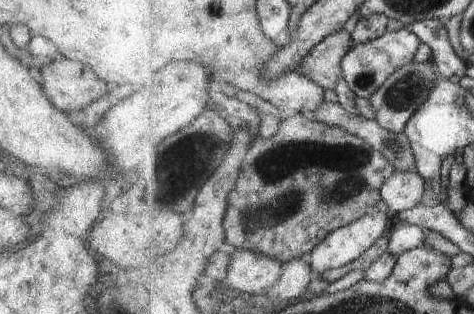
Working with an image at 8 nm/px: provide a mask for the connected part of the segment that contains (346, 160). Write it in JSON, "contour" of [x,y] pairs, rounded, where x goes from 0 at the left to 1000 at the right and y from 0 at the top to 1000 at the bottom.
{"contour":[[[614,360],[612,373],[595,382],[582,427],[570,439],[557,439],[557,433],[546,430],[515,503],[511,554],[506,554],[504,576],[498,580],[498,599],[489,605],[481,631],[481,682],[473,710],[473,720],[479,726],[479,787],[487,793],[534,796],[582,822],[582,828],[591,828],[595,838],[654,818],[667,796],[667,787],[679,777],[690,752],[696,752],[707,732],[717,732],[717,726],[743,713],[743,707],[759,701],[766,682],[816,672],[821,650],[810,637],[808,592],[833,548],[831,522],[810,497],[808,484],[793,478],[785,459],[776,459],[768,439],[743,427],[738,414],[726,414],[717,401],[692,401],[684,389],[662,385],[658,376],[637,369],[633,360]]]}

